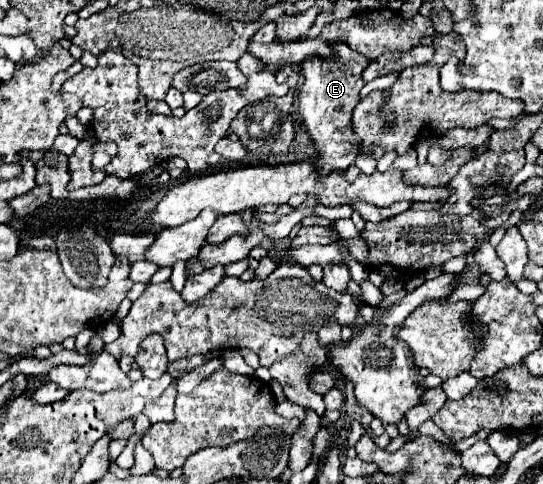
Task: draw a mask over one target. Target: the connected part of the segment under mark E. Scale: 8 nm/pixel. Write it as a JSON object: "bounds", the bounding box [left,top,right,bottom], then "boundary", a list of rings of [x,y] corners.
{"bounds":[299,41,369,173],"boundary":[[[337,41],[331,49],[331,57],[307,57],[301,63],[303,85],[299,89],[299,113],[313,137],[313,145],[317,149],[317,161],[323,165],[321,173],[331,171],[333,167],[345,171],[353,165],[359,155],[361,141],[353,131],[353,109],[359,103],[359,91],[365,85],[361,73],[369,65],[369,59],[353,49],[349,49],[343,41]]]}

